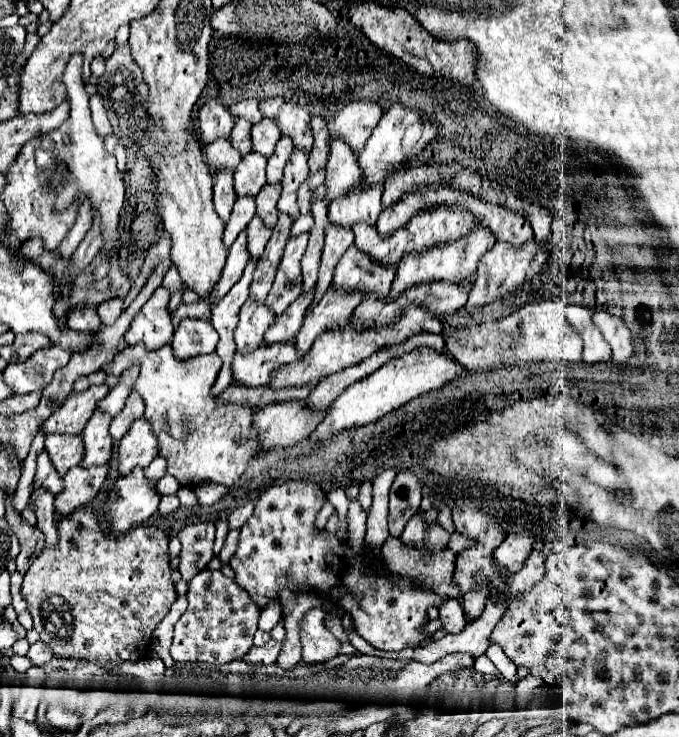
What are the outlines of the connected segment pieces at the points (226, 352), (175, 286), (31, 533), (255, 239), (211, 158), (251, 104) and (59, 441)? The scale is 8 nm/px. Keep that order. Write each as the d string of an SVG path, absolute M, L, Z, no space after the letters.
M249 260L241 280L231 288L231 292L223 300L219 300L213 306L211 322L219 334L217 354L223 360L223 368L221 368L217 382L213 386L213 396L219 396L219 392L223 392L223 388L227 388L233 380L233 372L231 372L231 362L233 362L233 354L235 354L233 332L235 332L235 324L239 320L239 310L245 304L245 300L249 298L249 286L253 280L255 266L257 266L257 260Z
M171 266L171 270L165 274L163 286L169 288L169 292L171 292L169 308L177 308L177 306L181 304L181 294L185 292L185 288L183 288L183 284L181 284L181 278L179 278L179 272L177 272L175 266Z
M5 494L5 504L7 504L7 516L5 516L5 520L9 522L9 528L13 530L13 534L17 536L17 540L21 544L21 552L17 556L17 570L21 574L25 574L29 570L31 562L45 548L45 536L37 528L31 528L29 524L25 524L21 520L21 516L15 514L15 510L11 506L11 498L13 498L13 494Z
M255 216L247 226L247 250L249 250L251 258L259 258L263 254L269 238L271 238L271 228L267 228L263 224L263 220L259 216Z
M219 138L205 146L205 162L213 172L223 170L223 168L235 170L239 160L241 160L241 156L239 156L239 152L235 152L229 138Z
M249 98L249 100L241 100L241 102L235 102L231 104L229 108L237 118L245 118L249 122L259 122L263 118L261 110L259 110L259 100L257 98Z
M47 436L45 450L51 456L59 476L83 462L83 438L81 436Z

